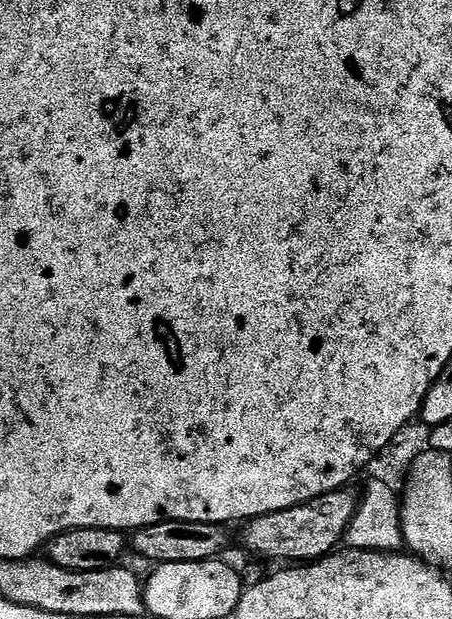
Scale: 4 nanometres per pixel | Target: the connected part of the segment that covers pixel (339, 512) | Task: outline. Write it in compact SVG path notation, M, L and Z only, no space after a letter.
M347 488L334 490L293 508L250 519L242 527L243 542L259 558L288 558L291 564L306 564L326 558L344 541L355 515L357 498L349 491Z

